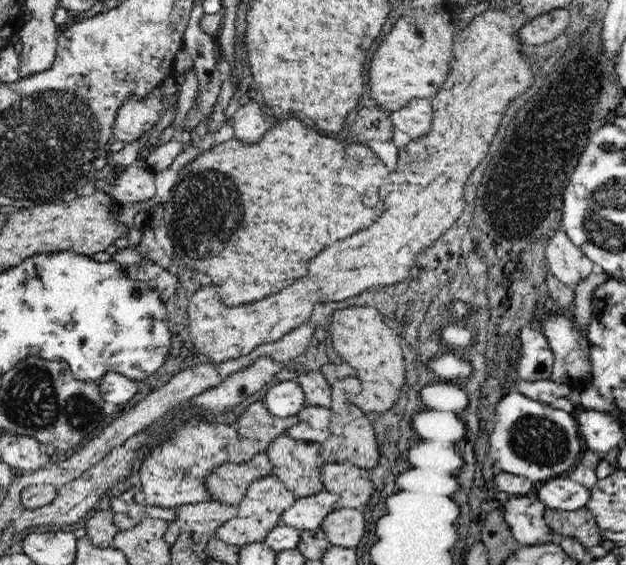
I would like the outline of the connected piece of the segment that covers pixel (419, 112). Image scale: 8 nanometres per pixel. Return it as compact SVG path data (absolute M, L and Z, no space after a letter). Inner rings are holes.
M411 99L405 107L391 112L391 119L395 127L399 127L411 139L423 137L431 129L433 119L431 99Z

